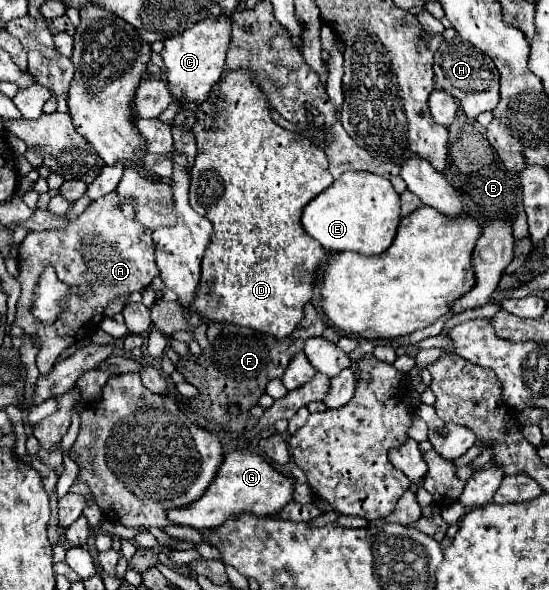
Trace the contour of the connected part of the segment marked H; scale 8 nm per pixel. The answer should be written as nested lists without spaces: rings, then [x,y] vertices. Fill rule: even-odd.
[[[459,35],[443,41],[443,45],[435,53],[435,81],[443,91],[451,93],[457,99],[461,109],[469,119],[475,119],[479,113],[493,111],[499,103],[499,71],[489,55],[473,47],[469,41],[463,41]]]

